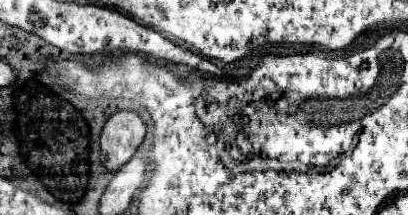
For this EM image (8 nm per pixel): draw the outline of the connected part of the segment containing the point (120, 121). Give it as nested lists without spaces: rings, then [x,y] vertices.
[[[117,111],[105,123],[101,131],[101,163],[109,171],[117,171],[123,163],[127,163],[141,141],[145,139],[147,127],[145,121],[133,111]]]

